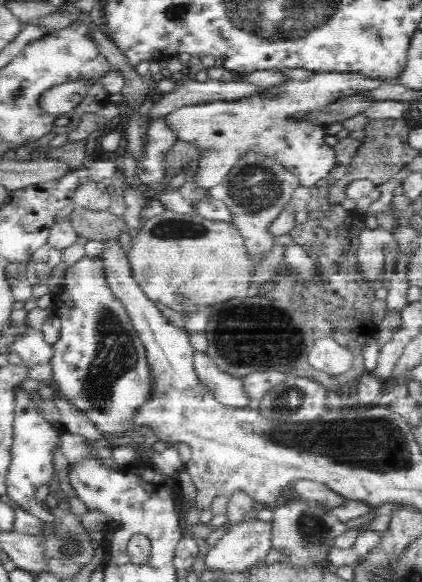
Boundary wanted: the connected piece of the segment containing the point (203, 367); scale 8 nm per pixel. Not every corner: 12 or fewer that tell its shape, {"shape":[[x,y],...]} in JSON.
{"shape":[[195,351],[198,381],[219,404],[248,406],[242,379]]}

